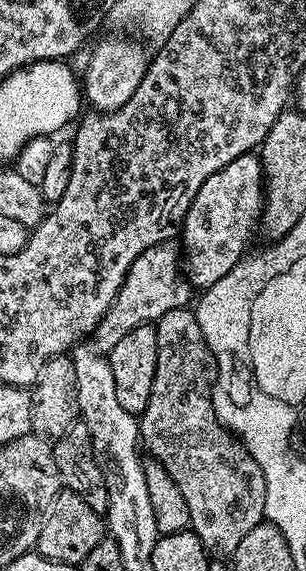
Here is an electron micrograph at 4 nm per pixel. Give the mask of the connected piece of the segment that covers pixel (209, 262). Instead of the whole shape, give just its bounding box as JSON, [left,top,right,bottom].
[180,152,265,292]

